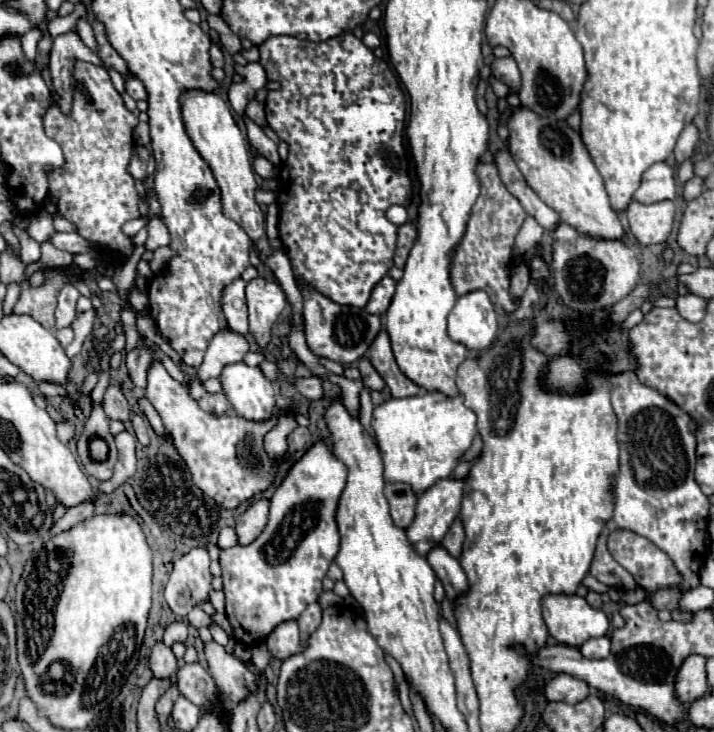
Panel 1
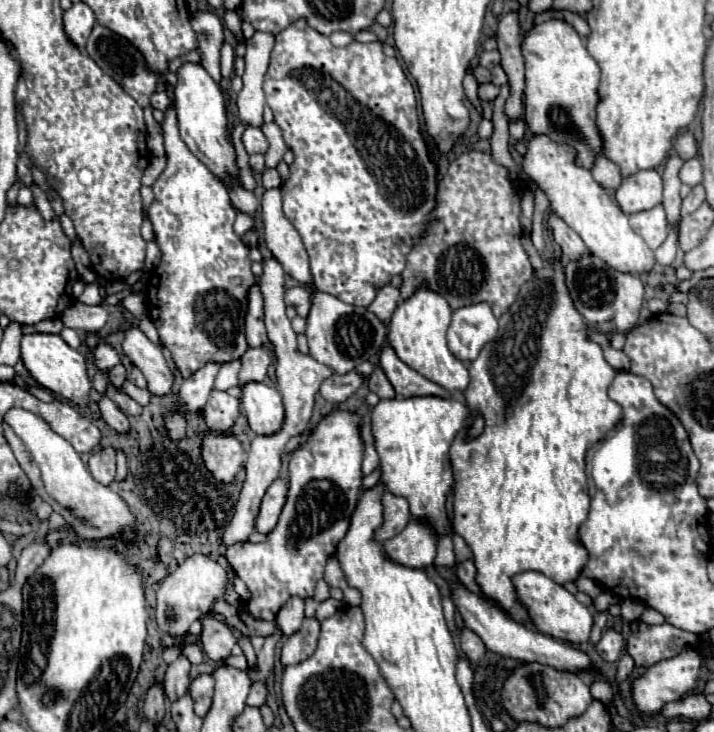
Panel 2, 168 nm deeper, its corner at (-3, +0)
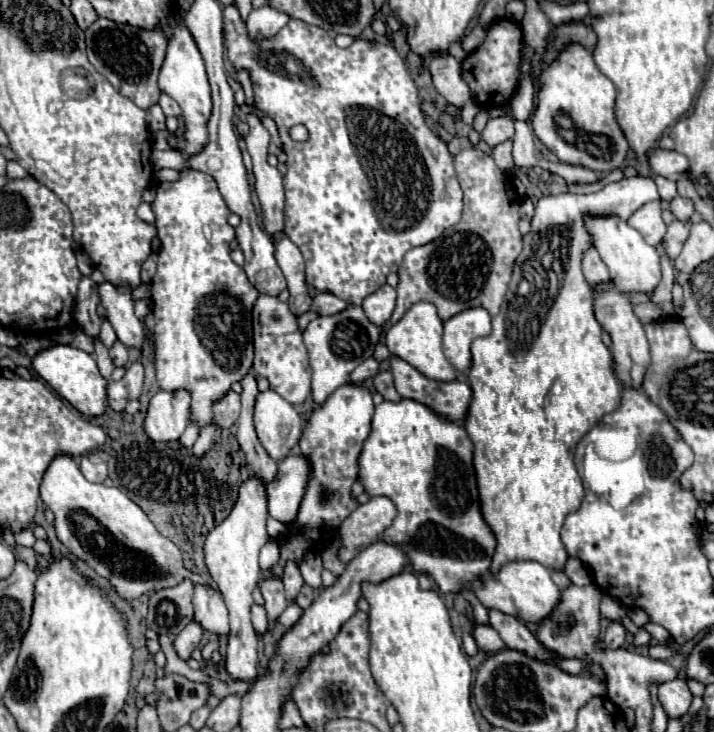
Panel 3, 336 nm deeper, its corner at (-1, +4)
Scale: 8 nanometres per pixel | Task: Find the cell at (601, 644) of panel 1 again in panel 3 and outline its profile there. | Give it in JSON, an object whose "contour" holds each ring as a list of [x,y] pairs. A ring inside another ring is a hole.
{"contour":[[[610,623],[606,627],[606,633],[604,633],[604,643],[608,649],[618,649],[622,647],[626,641],[626,629],[622,627],[622,623]]]}

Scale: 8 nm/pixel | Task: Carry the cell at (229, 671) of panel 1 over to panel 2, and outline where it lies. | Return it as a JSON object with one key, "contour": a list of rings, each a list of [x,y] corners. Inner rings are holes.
{"contour":[[[214,611],[202,615],[200,641],[204,645],[204,653],[220,665],[224,665],[224,659],[230,655],[230,649],[238,643],[232,629],[214,617]]]}

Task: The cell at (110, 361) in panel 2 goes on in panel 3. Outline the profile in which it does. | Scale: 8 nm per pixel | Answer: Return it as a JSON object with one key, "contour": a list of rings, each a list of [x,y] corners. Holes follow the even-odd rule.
{"contour":[[[104,319],[102,321],[102,331],[100,331],[100,341],[110,349],[116,341],[118,341],[118,337],[116,337],[116,333],[114,333],[114,329],[112,329],[112,325]]]}

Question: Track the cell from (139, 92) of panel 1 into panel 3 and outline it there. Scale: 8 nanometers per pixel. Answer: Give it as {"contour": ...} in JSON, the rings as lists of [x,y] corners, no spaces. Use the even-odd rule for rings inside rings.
{"contour":[[[162,93],[158,103],[160,103],[160,107],[162,107],[164,115],[174,115],[174,117],[178,117],[178,115],[180,115],[180,107],[178,107],[178,103],[176,103],[176,101],[174,101],[170,95]]]}

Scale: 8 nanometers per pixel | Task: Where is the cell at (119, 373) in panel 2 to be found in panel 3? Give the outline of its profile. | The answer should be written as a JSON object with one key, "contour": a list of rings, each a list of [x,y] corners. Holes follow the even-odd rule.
{"contour":[[[118,341],[112,349],[110,349],[110,359],[114,361],[116,367],[124,367],[128,361],[128,349]]]}

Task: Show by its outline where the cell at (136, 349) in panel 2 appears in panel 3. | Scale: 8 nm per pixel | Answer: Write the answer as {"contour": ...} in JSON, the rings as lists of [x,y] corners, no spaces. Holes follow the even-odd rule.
{"contour":[[[104,283],[98,287],[102,305],[106,307],[106,319],[112,323],[118,341],[122,341],[126,347],[142,351],[144,347],[144,325],[134,315],[134,301],[130,299],[130,293],[118,293],[112,283]]]}

